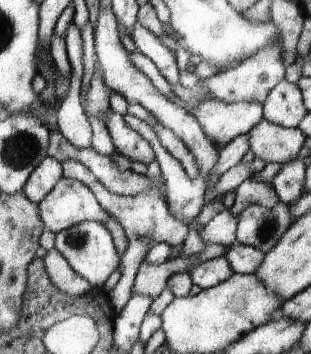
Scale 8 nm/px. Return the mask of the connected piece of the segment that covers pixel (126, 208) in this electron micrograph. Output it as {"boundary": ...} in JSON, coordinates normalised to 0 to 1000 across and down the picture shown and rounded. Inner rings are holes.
{"boundary":[[[222,446],[219,455],[206,455],[203,466],[209,497],[277,517],[302,545],[309,545],[322,573],[328,573],[360,607],[379,613],[379,619],[392,624],[392,636],[405,641],[405,653],[412,653],[418,703],[412,703],[405,720],[395,720],[399,743],[392,754],[386,754],[386,760],[392,760],[392,782],[383,802],[360,822],[363,862],[373,862],[376,881],[392,884],[424,847],[444,771],[450,771],[457,743],[463,743],[463,726],[476,720],[482,701],[495,698],[502,686],[540,686],[550,701],[543,734],[559,734],[572,723],[572,709],[601,669],[608,641],[592,636],[592,630],[579,630],[579,624],[566,624],[566,619],[547,607],[540,582],[534,579],[534,562],[527,559],[531,540],[521,537],[514,523],[489,528],[482,540],[463,540],[457,551],[431,551],[431,556],[386,554],[373,545],[360,545],[257,449]]]}

